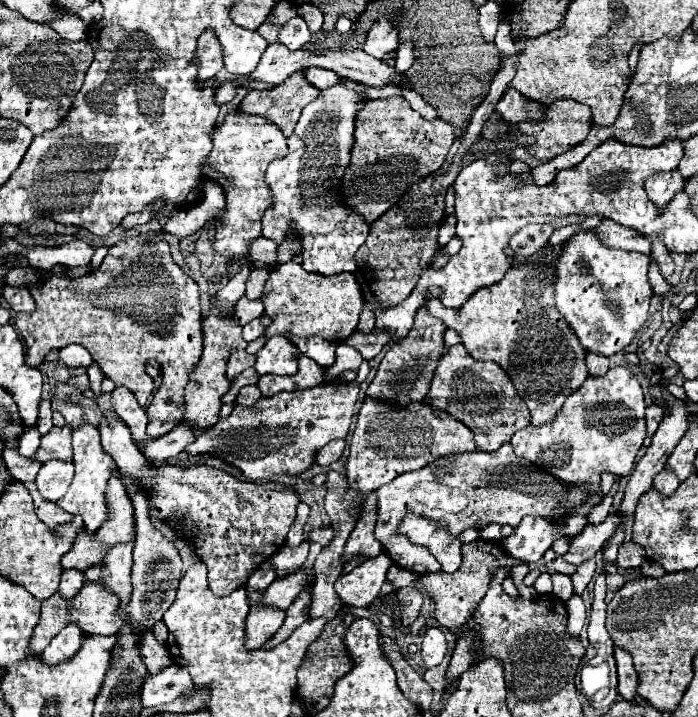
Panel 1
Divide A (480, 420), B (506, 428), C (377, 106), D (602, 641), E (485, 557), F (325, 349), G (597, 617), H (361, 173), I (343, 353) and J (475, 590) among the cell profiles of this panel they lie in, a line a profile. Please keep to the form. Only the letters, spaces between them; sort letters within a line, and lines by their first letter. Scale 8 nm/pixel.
A B
C H
D G
E J
F
I

